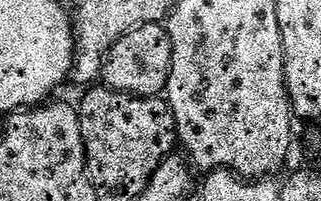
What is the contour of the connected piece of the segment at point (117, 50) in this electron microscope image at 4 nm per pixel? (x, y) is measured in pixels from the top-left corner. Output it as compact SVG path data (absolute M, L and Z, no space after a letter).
M141 24L116 41L102 66L101 83L113 92L127 92L129 96L161 97L166 91L172 66L172 42L162 24Z

